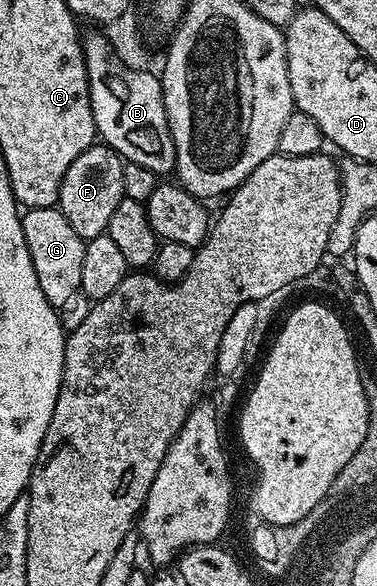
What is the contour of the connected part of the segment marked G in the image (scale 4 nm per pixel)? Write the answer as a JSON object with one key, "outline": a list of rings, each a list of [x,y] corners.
{"outline":[[[55,206],[30,208],[22,215],[25,244],[29,244],[29,256],[33,260],[33,272],[37,272],[37,284],[45,292],[45,300],[56,308],[63,308],[81,291],[81,268],[83,267],[86,241],[73,232],[73,224]]]}

